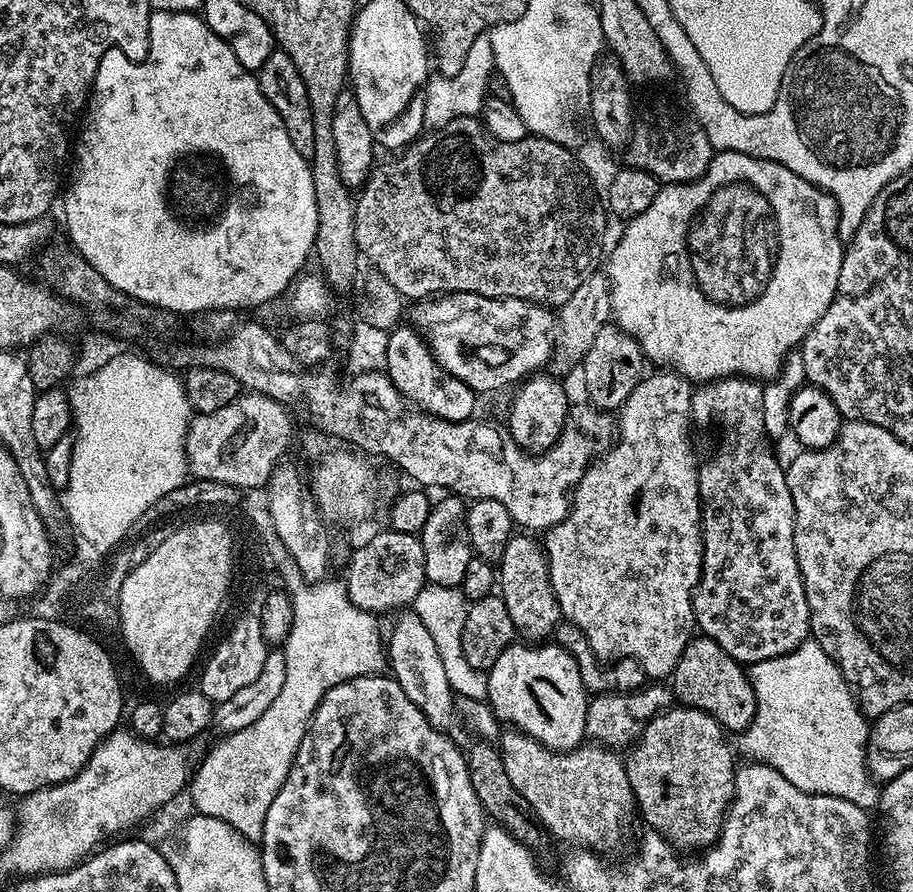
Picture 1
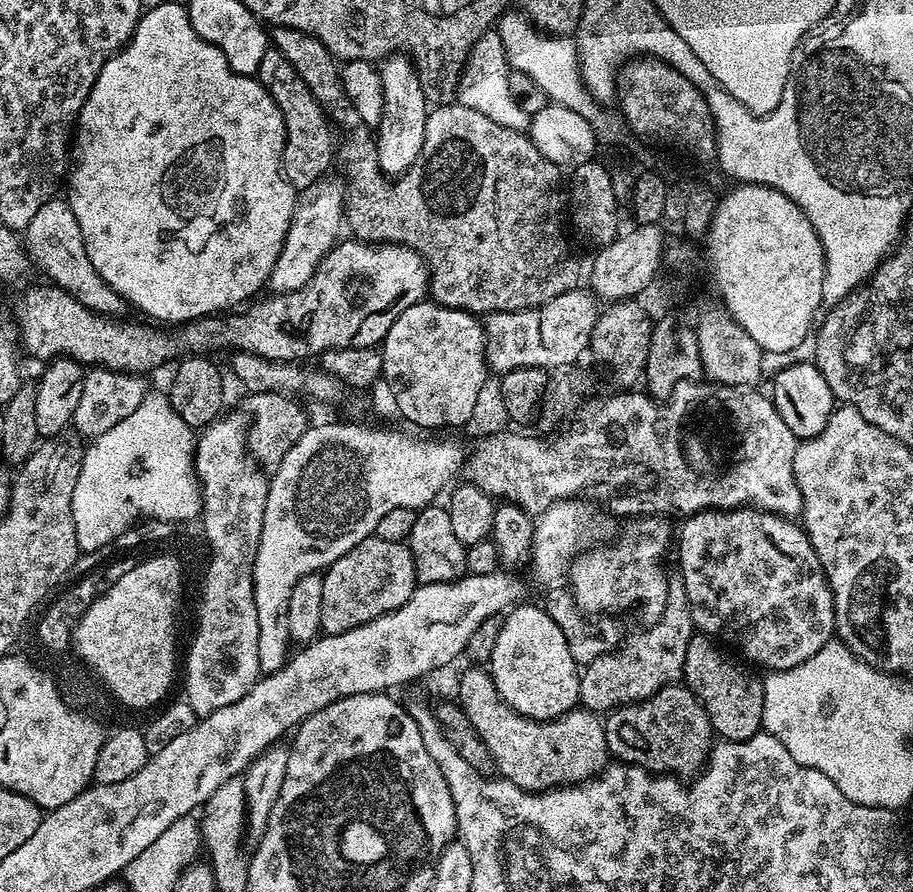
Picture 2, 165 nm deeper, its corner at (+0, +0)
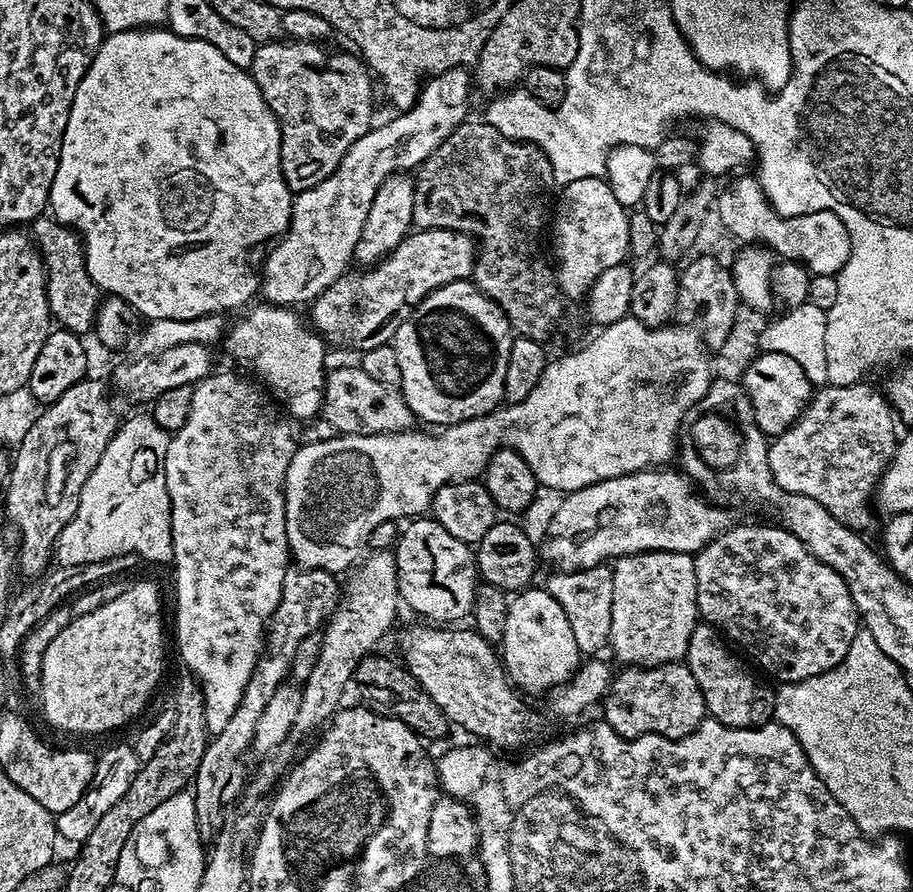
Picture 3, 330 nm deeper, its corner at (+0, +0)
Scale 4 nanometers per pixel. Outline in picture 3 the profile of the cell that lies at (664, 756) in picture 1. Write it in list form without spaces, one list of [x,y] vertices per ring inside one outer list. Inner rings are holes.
[[[684,662],[663,664],[653,668],[625,667],[623,670],[617,671],[613,675],[612,683],[602,701],[603,708],[603,723],[609,724],[619,736],[627,740],[650,734],[658,734],[671,740],[677,740],[694,731],[706,718],[702,690],[698,690],[698,682],[694,682],[694,674],[690,674],[688,665]]]

